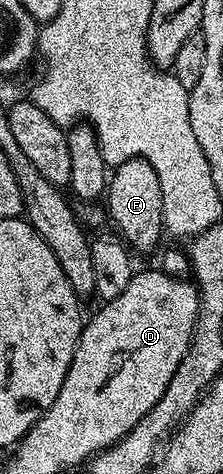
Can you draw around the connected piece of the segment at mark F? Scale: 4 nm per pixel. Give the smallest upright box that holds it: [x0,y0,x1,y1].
[106,160,165,252]

